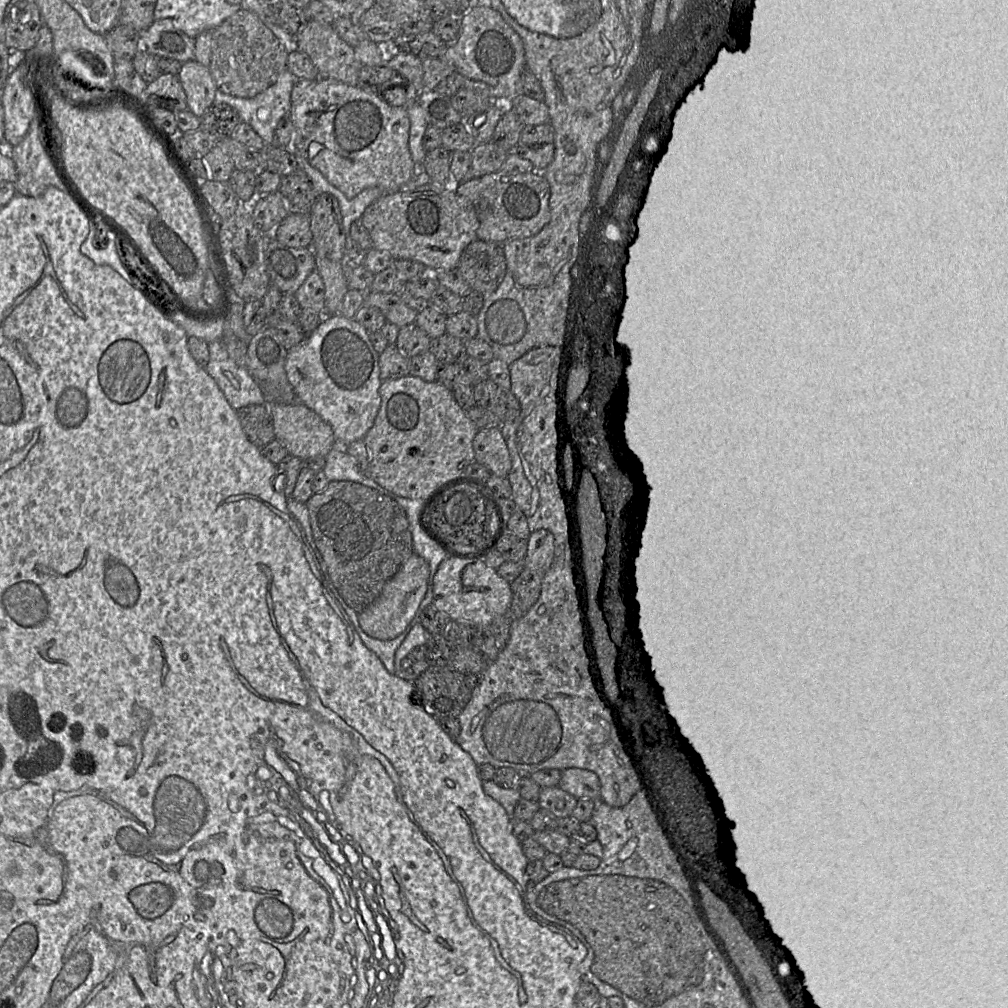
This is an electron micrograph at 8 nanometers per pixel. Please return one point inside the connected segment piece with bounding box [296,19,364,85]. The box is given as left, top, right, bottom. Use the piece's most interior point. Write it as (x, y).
(333, 58)

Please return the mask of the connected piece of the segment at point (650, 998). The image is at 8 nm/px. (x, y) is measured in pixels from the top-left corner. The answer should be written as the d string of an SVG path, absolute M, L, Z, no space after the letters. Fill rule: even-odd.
M592 875L569 878L551 882L543 887L538 893L537 905L546 913L558 919L572 923L583 933L594 951L594 961L591 965L591 972L597 978L645 1006L658 1006L669 998L701 984L704 979L705 945L699 929L695 926L696 915L694 911L691 910L690 916L688 905L683 897L676 890L663 882L623 875Z

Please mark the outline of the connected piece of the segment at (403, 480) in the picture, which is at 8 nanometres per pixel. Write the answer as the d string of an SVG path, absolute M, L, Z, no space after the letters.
M406 375L383 381L380 397L381 405L375 422L363 438L369 451L367 475L378 485L404 498L423 499L474 462L473 440L479 429L444 385Z

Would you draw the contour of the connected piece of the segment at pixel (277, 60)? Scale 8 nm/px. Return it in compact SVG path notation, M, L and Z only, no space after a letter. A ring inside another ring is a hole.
M238 10L212 30L209 70L216 89L238 98L252 98L272 86L287 69L288 52L255 13Z

